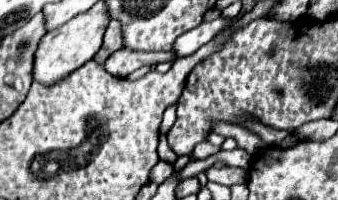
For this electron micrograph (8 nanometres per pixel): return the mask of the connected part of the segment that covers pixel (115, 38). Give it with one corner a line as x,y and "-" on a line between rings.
112,19
112,21
110,21
110,25
108,25
108,29
106,29
104,43
102,43
100,51
94,55
94,61
104,63
104,61
108,59
108,55
110,55
110,53
114,53
114,51
118,51
118,49
122,49
122,31
120,31
118,21
114,21
114,19

